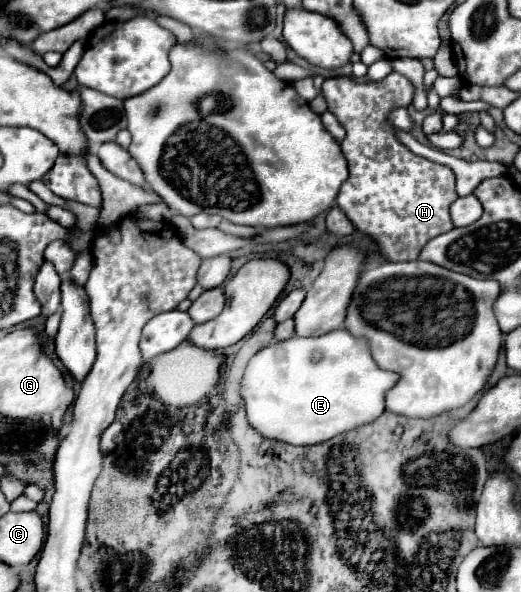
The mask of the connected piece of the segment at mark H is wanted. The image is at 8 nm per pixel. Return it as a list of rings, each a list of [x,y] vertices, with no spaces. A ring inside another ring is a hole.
[[[398,72],[370,84],[328,78],[324,80],[322,94],[328,102],[328,112],[346,128],[342,152],[348,158],[349,177],[338,192],[338,206],[346,210],[360,232],[378,242],[384,258],[392,262],[416,260],[428,240],[452,228],[448,208],[458,194],[452,168],[410,152],[396,138],[396,128],[388,124],[388,114],[394,108],[412,102],[412,84]]]

